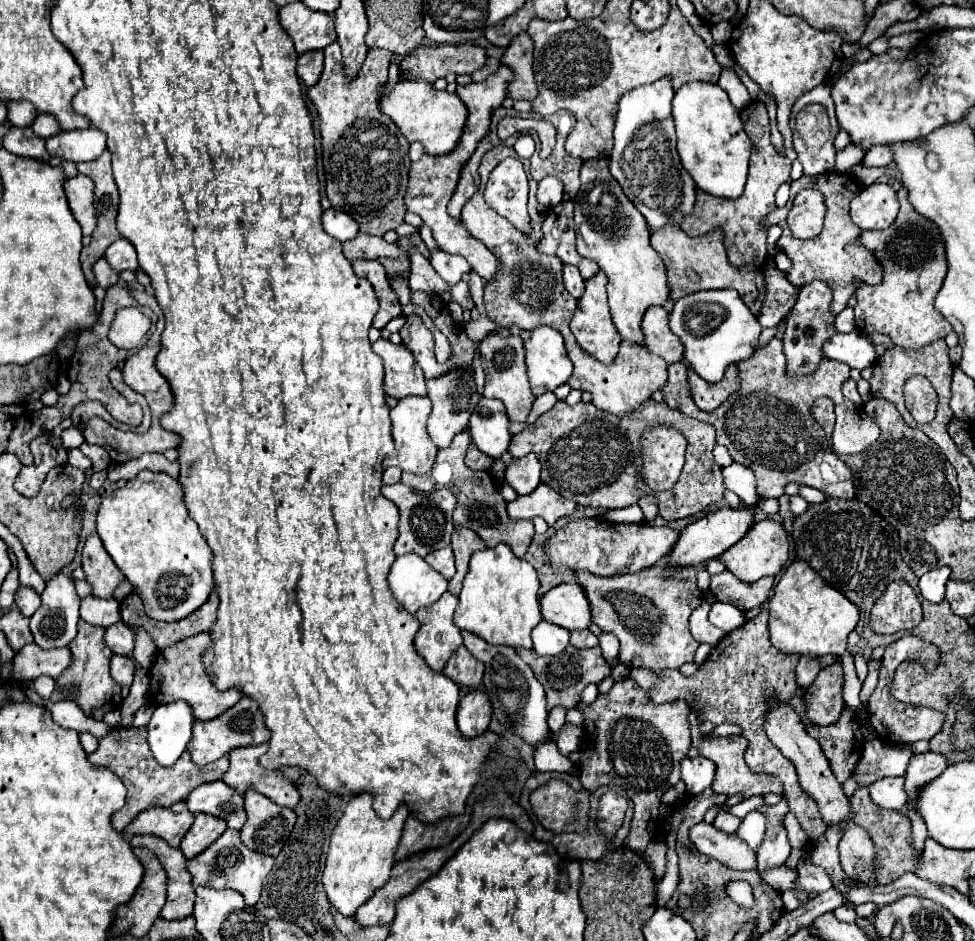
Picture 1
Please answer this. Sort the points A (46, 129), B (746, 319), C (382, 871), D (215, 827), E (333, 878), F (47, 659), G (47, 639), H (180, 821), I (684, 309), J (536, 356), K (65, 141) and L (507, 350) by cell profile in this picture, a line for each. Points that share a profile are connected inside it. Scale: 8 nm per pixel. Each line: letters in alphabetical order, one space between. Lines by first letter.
A
B I
C E
D
F
G
H
J
K
L

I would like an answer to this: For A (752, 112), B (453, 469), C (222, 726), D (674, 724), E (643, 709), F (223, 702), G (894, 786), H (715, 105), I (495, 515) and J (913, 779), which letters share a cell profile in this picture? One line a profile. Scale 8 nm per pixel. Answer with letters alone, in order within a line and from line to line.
A
B I
C
D E
F
G
H
J

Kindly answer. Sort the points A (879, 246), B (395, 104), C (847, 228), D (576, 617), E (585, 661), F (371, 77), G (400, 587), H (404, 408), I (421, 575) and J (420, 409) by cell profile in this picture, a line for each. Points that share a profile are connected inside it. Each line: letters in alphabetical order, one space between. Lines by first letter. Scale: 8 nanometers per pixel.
A
B
C
D
E
F
G I
H J

